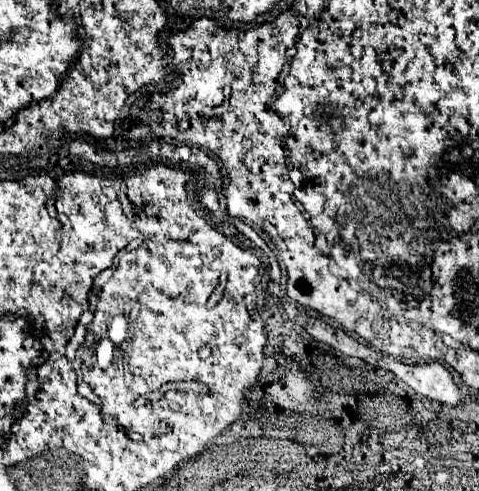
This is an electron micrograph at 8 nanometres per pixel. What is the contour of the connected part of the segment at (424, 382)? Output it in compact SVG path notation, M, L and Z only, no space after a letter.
M388 361L390 371L408 383L416 393L456 407L462 403L462 395L458 385L454 383L450 371L440 363L426 363L426 365L404 365L400 361Z

